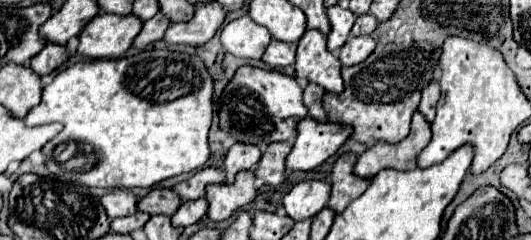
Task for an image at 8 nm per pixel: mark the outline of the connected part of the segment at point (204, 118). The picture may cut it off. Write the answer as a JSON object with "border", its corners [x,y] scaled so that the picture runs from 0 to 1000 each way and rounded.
{"border":[[[316,204],[264,213],[249,238],[185,246],[143,263],[113,296],[94,354],[79,371],[79,421],[45,488],[45,521],[117,513],[121,538],[79,613],[87,704],[124,754],[147,754],[192,788],[286,779],[316,738],[380,696],[392,654],[392,538],[399,513],[399,321],[369,229]]]}

